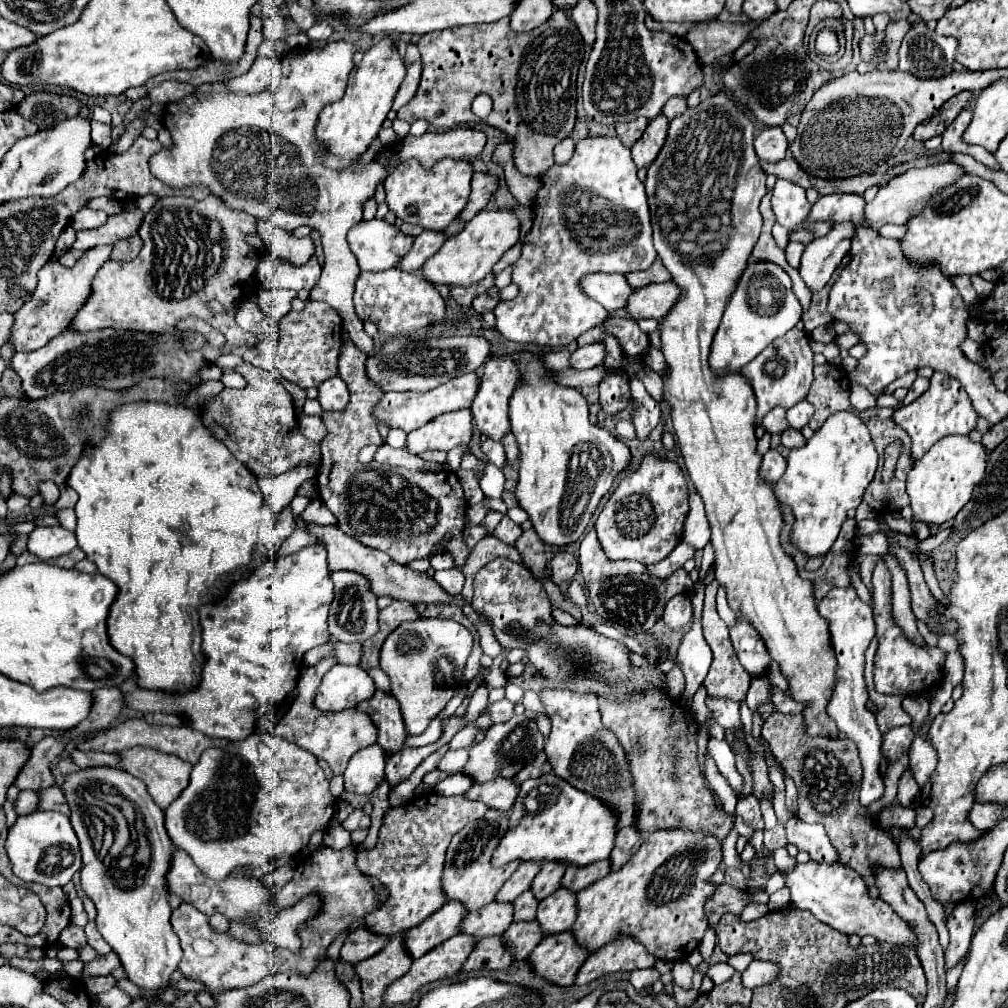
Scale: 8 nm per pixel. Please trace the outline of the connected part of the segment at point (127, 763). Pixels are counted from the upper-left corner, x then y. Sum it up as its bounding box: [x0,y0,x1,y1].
[118,747,192,809]

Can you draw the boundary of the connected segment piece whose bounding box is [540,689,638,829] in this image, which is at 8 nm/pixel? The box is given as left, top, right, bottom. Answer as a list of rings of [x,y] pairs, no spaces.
[[[544,689],[540,699],[552,721],[552,733],[544,745],[544,753],[552,771],[572,787],[600,799],[618,817],[618,829],[636,825],[636,791],[624,749],[616,735],[602,725],[600,709],[594,695],[580,695],[568,689]]]

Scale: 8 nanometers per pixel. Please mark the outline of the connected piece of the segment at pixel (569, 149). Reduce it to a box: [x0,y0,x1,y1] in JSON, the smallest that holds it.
[554,137,574,165]

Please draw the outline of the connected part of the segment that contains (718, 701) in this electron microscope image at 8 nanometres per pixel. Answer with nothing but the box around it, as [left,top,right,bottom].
[706,695,740,729]

